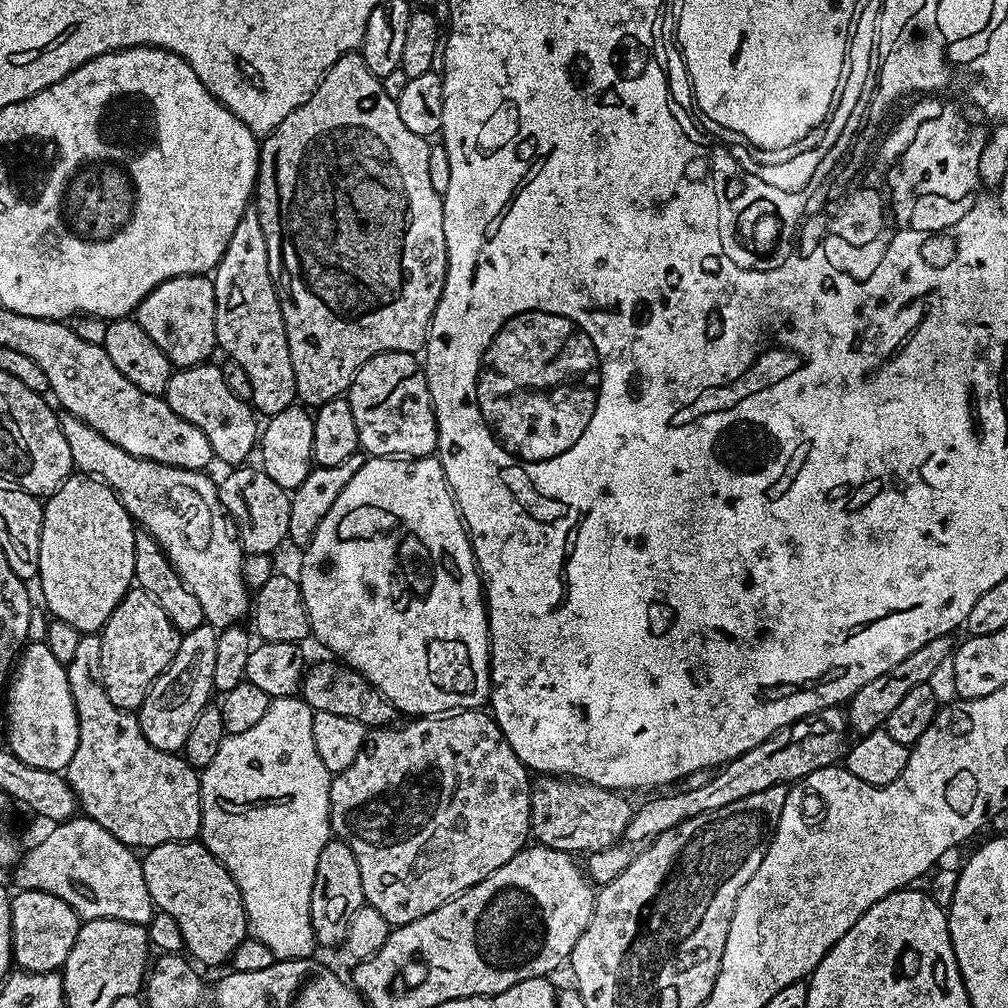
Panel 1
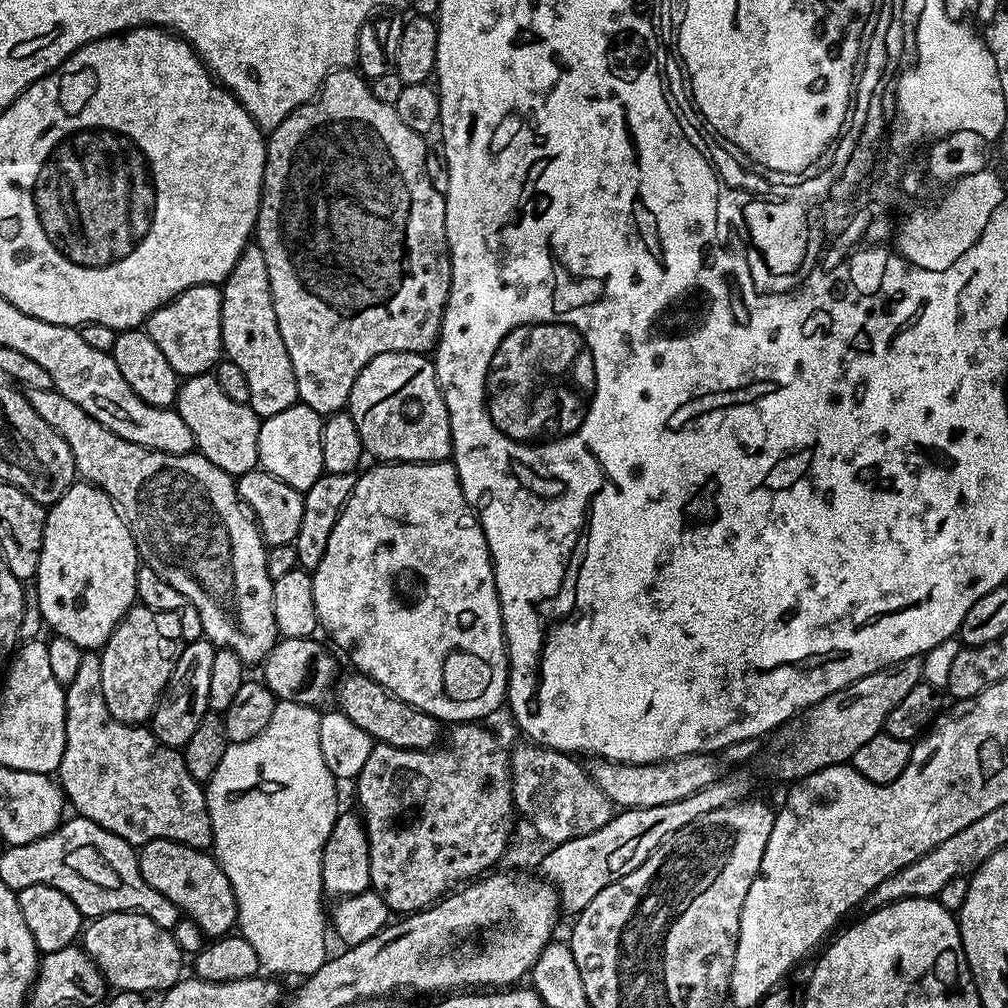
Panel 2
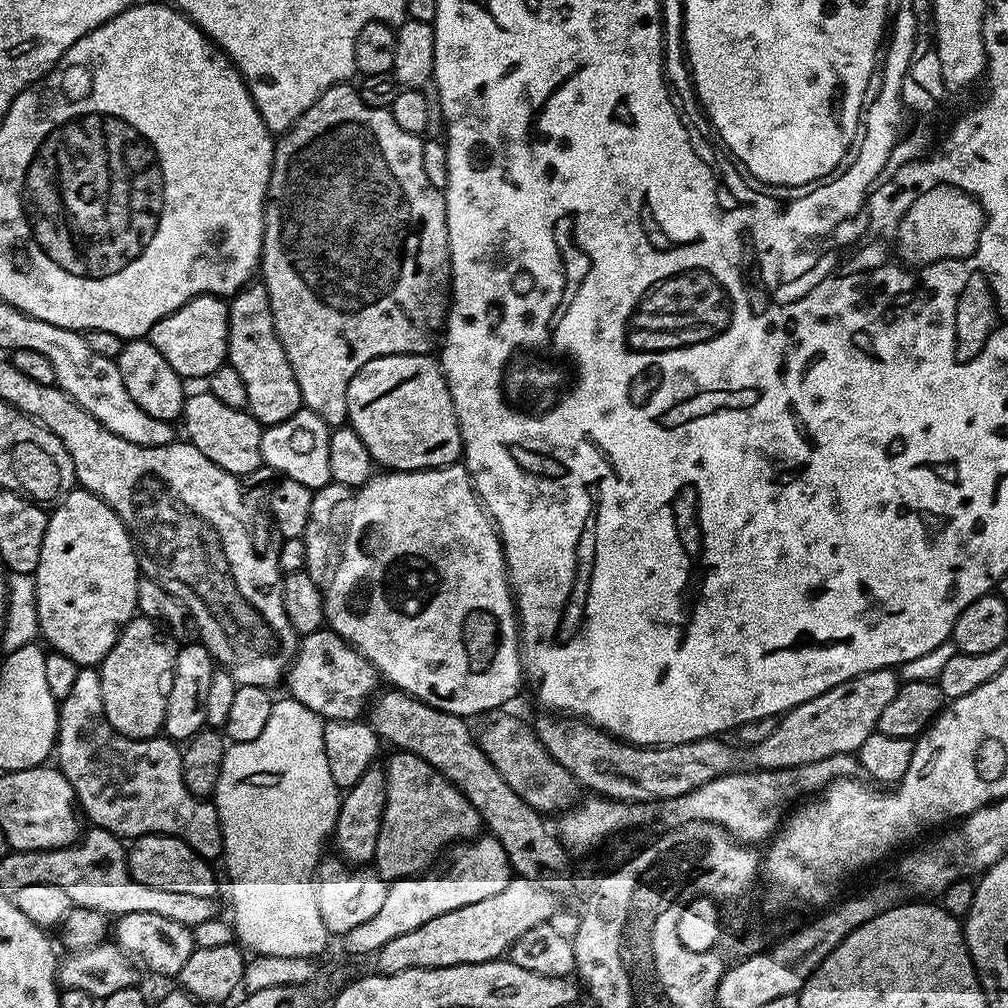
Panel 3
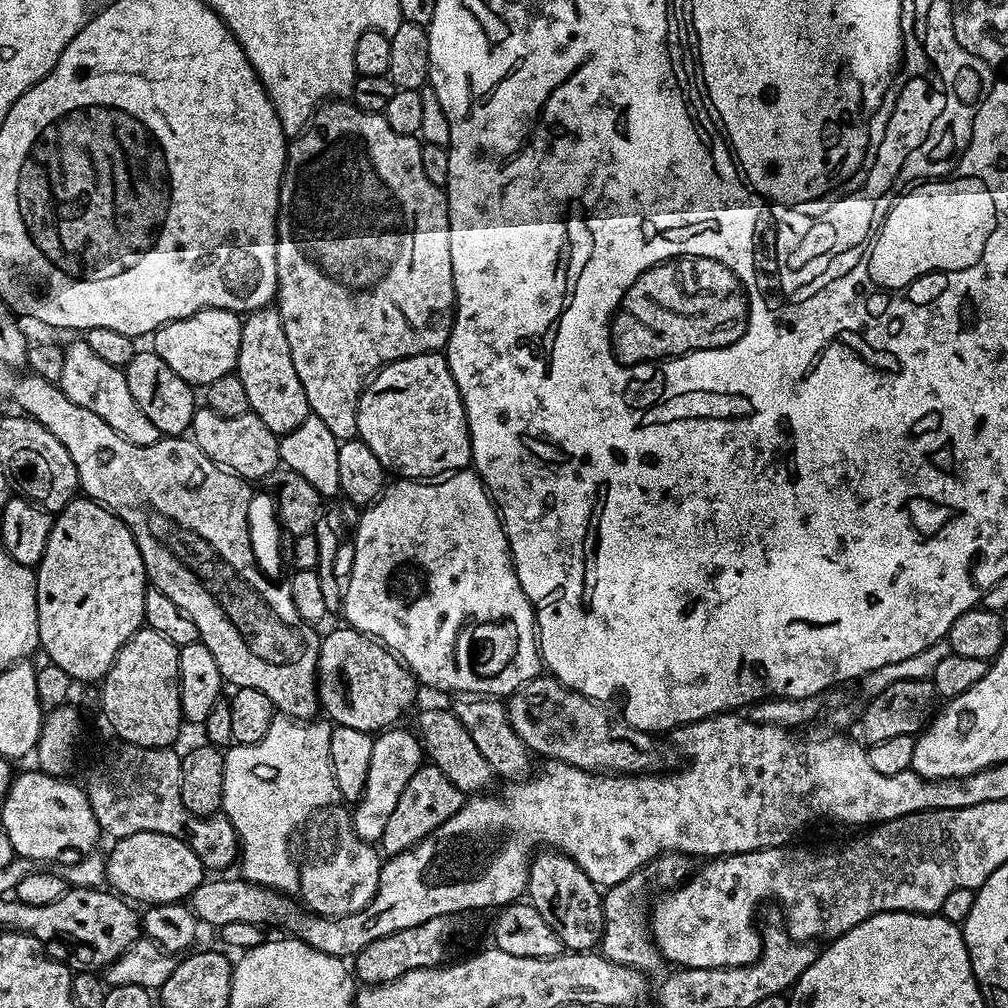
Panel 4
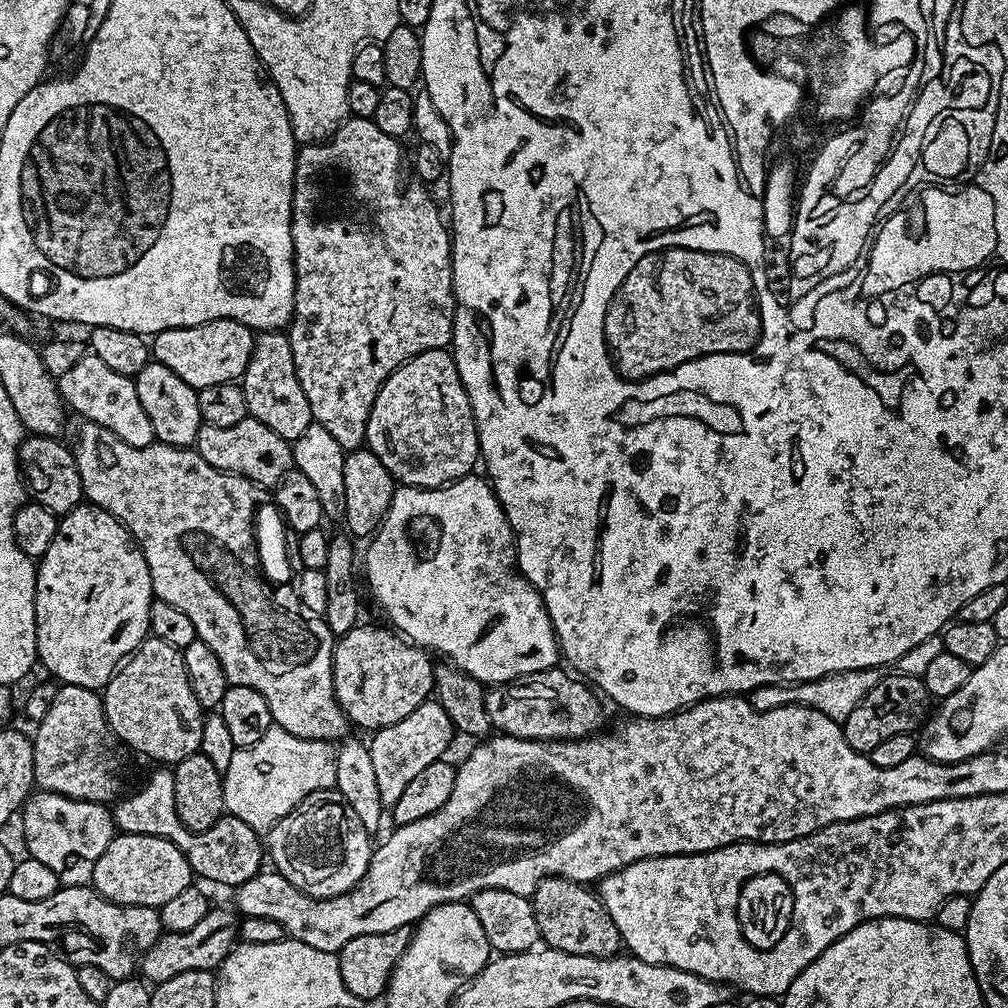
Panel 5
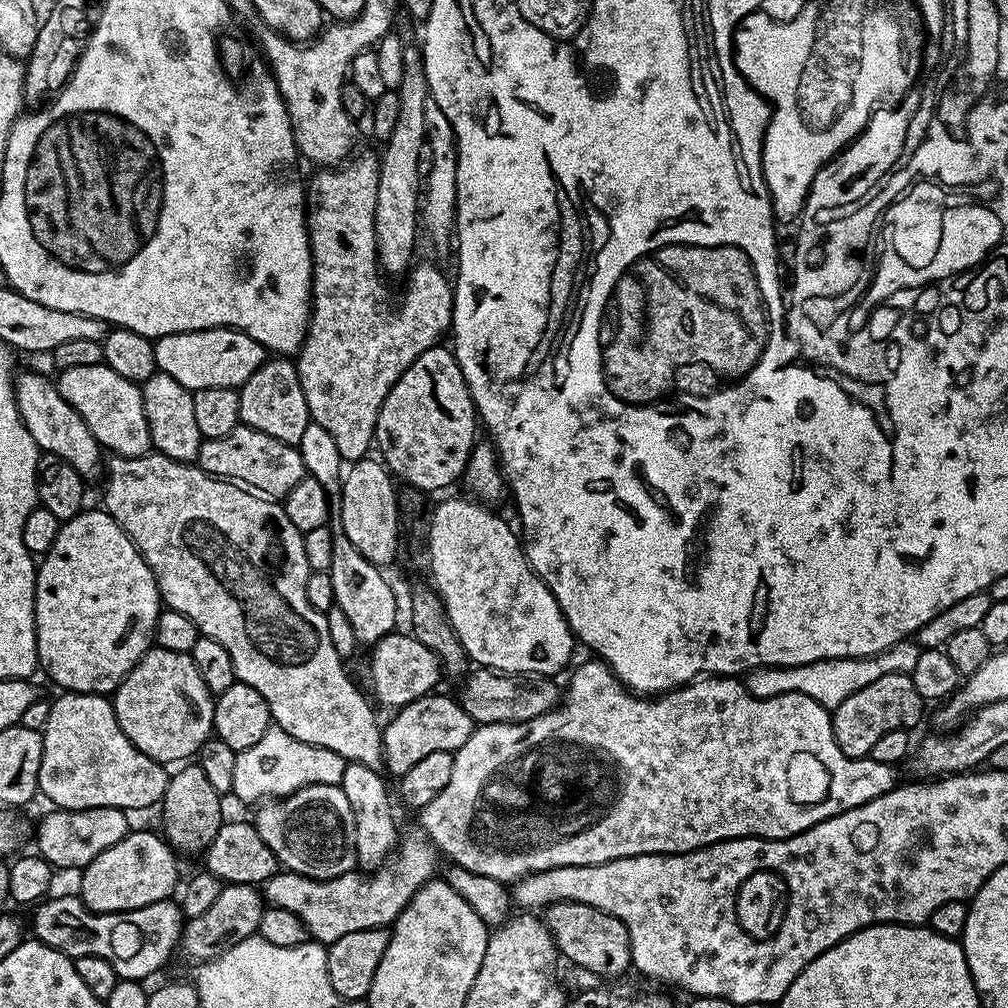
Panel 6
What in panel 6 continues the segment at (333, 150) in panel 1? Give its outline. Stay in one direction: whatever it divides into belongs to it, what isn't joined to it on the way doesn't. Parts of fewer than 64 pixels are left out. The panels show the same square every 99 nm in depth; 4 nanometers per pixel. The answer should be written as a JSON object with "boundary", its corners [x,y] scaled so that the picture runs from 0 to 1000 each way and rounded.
{"boundary":[[[361,151],[340,163],[322,166],[304,183],[304,221],[306,243],[310,246],[310,297],[306,312],[306,329],[293,354],[294,370],[304,391],[309,420],[319,423],[331,435],[341,458],[362,455],[373,432],[375,411],[385,388],[397,372],[423,347],[434,344],[448,324],[449,283],[429,262],[414,261],[404,271],[405,283],[392,302],[373,257],[371,208],[375,200],[377,160]]]}

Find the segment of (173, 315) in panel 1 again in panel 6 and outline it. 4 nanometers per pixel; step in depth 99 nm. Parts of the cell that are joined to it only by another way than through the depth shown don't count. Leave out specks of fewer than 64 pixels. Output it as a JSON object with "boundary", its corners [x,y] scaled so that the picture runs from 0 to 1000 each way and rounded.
{"boundary":[[[201,325],[195,329],[160,333],[154,338],[154,343],[156,366],[188,387],[208,383],[237,387],[264,356],[261,343],[233,325]]]}

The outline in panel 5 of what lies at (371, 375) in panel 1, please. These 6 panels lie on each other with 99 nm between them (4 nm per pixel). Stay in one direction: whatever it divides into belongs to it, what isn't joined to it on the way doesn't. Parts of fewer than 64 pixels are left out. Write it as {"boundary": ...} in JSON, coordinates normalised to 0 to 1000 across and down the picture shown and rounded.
{"boundary":[[[444,345],[423,347],[419,351],[406,355],[398,365],[391,366],[387,375],[383,375],[383,379],[375,387],[375,395],[371,395],[371,403],[367,407],[367,415],[363,419],[363,431],[365,432],[363,438],[365,447],[373,451],[375,458],[379,458],[379,462],[383,462],[383,466],[388,470],[390,477],[407,484],[438,484],[440,480],[448,480],[451,476],[457,476],[460,472],[465,471],[471,465],[468,464],[471,460],[473,463],[477,451],[474,431],[472,430],[472,416],[468,410],[466,395],[462,391],[462,387],[458,383],[458,375],[454,371],[452,354]]]}

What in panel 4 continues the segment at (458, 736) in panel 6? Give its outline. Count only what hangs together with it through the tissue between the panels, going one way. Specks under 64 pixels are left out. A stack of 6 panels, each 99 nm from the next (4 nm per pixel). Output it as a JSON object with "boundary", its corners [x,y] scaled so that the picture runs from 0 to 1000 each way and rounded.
{"boundary":[[[390,720],[382,722],[369,735],[367,744],[367,765],[363,767],[363,780],[356,794],[348,803],[349,818],[355,827],[367,838],[372,838],[383,823],[383,815],[387,815],[387,808],[391,808],[391,800],[395,792],[399,792],[399,784],[403,784],[403,776],[411,772],[422,753],[417,731],[412,725]]]}

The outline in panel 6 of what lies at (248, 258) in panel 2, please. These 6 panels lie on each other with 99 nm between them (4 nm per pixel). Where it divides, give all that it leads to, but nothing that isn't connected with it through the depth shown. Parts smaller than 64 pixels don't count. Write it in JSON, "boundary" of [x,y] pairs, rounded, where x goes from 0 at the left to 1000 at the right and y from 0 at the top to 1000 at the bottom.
{"boundary":[[[263,356],[261,363],[252,367],[252,371],[248,371],[248,375],[236,388],[238,421],[241,424],[260,427],[260,431],[268,431],[268,435],[276,435],[276,438],[297,442],[308,414],[304,403],[304,391],[300,391],[300,379],[289,356]]]}

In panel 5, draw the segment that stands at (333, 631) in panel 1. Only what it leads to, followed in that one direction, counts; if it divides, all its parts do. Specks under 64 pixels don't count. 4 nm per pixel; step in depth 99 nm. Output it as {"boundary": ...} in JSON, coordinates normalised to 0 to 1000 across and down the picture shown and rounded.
{"boundary":[[[465,470],[451,476],[448,480],[440,480],[438,484],[407,484],[397,482],[389,489],[389,497],[379,514],[364,537],[365,545],[359,548],[359,567],[365,574],[365,587],[373,594],[375,602],[381,606],[381,611],[386,620],[396,630],[404,633],[415,643],[420,643],[426,648],[438,647],[438,652],[443,653],[452,662],[457,663],[462,669],[476,676],[481,681],[503,679],[515,676],[517,673],[528,673],[544,663],[553,662],[557,654],[556,638],[552,635],[552,626],[546,617],[546,609],[540,600],[536,586],[518,570],[512,563],[512,534],[508,530],[508,523],[494,498],[488,481],[479,471]]]}

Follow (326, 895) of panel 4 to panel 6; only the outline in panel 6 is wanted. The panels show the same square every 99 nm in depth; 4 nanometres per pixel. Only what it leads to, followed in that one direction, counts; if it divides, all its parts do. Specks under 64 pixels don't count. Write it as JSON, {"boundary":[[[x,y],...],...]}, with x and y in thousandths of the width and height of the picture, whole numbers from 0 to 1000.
{"boundary":[[[309,778],[281,792],[259,797],[254,804],[252,816],[260,835],[264,835],[264,839],[272,843],[275,858],[281,859],[285,864],[295,865],[313,873],[326,873],[348,865],[354,860],[351,808],[347,804],[347,792],[343,792],[337,779]]]}

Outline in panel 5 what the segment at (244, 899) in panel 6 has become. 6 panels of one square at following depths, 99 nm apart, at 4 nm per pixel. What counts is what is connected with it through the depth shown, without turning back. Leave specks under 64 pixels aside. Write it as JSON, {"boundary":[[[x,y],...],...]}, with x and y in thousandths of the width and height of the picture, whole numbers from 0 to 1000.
{"boundary":[[[207,900],[204,911],[199,911],[189,923],[184,925],[163,925],[139,951],[137,964],[148,977],[154,978],[166,974],[185,962],[217,961],[218,956],[230,944],[236,936],[236,909],[229,900]]]}

